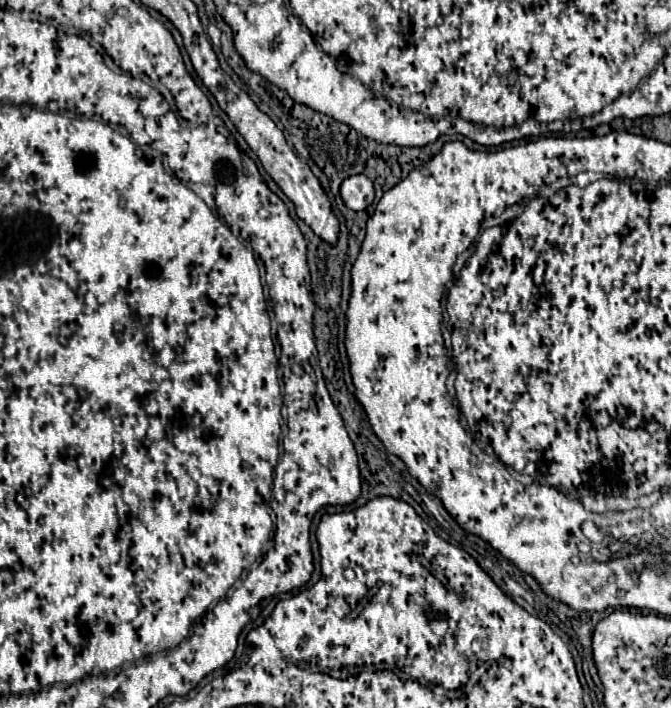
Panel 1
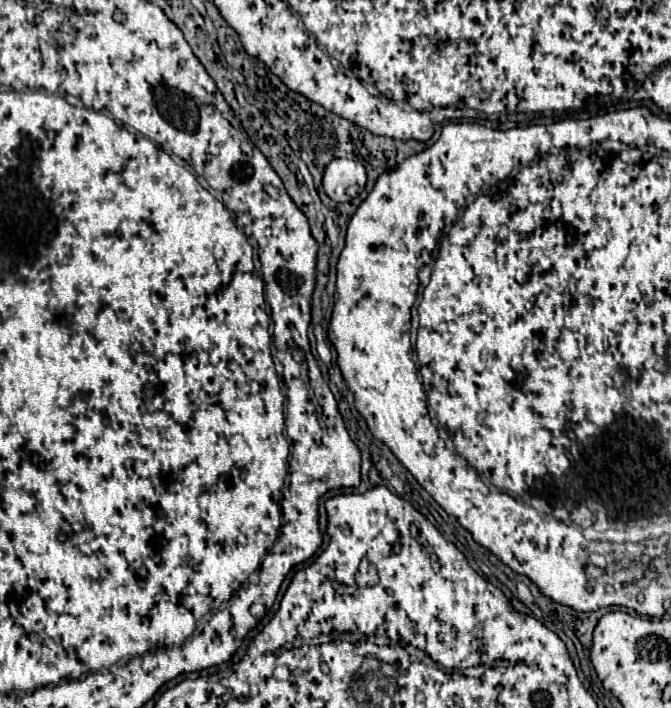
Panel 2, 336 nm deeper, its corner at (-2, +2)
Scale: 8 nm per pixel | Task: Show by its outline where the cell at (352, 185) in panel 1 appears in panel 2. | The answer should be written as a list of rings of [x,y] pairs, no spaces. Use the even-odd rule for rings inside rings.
[[[333,159],[323,173],[323,189],[337,203],[359,195],[365,189],[365,181],[365,167],[353,159]]]

